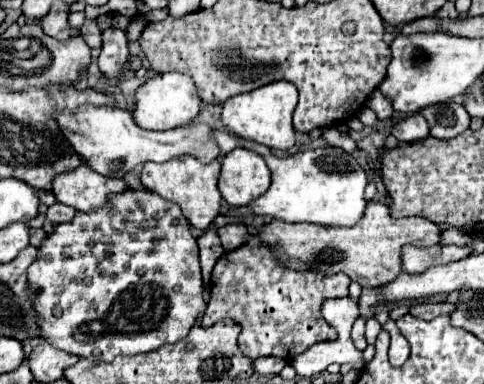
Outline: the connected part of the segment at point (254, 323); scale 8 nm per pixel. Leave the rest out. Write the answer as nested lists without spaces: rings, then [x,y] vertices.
[[[250,235],[248,241],[244,245],[240,245],[238,249],[226,251],[214,265],[212,271],[212,281],[210,281],[210,303],[208,309],[200,321],[202,327],[210,327],[214,323],[218,323],[220,319],[232,319],[236,321],[242,331],[240,331],[240,351],[250,357],[282,357],[284,361],[292,361],[292,357],[300,355],[306,347],[310,347],[316,341],[334,341],[338,337],[338,333],[334,331],[334,327],[330,327],[322,313],[320,313],[320,305],[324,299],[334,299],[334,297],[348,297],[348,285],[350,285],[350,277],[344,273],[336,273],[336,275],[320,275],[314,271],[306,271],[306,273],[298,273],[292,269],[284,269],[276,263],[276,259],[272,257],[270,249],[264,247],[264,243],[260,243],[258,237]]]

